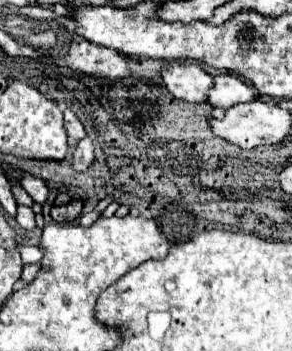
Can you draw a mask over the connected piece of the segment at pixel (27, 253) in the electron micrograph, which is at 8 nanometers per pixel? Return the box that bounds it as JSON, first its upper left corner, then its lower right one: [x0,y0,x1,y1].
[19,245,43,263]

